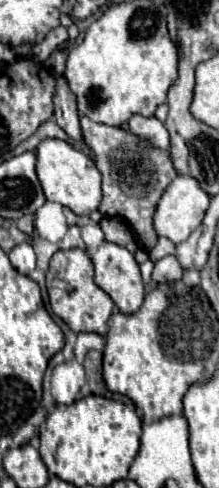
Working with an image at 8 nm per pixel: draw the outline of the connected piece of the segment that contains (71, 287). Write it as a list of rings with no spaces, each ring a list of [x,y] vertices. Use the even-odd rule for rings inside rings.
[[[80,248],[72,250],[58,250],[46,272],[46,288],[50,296],[50,308],[56,316],[60,316],[76,334],[78,332],[96,332],[106,336],[108,332],[108,318],[114,312],[112,298],[96,286],[94,282],[94,266],[88,254]]]

